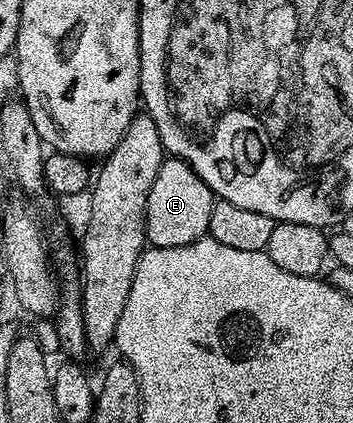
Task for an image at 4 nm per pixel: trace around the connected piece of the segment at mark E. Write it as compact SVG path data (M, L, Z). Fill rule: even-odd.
M166 158L159 166L159 174L151 186L151 194L147 194L147 210L145 211L145 239L154 248L170 248L171 246L187 246L191 242L202 239L209 231L211 222L211 206L215 197L213 192L195 174L195 170L187 162L176 158Z

